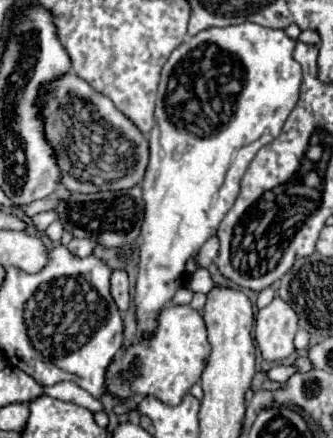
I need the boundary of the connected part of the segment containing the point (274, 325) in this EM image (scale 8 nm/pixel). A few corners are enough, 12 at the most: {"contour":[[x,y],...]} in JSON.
{"contour":[[279,296],[259,310],[255,340],[265,360],[295,352],[299,318]]}

